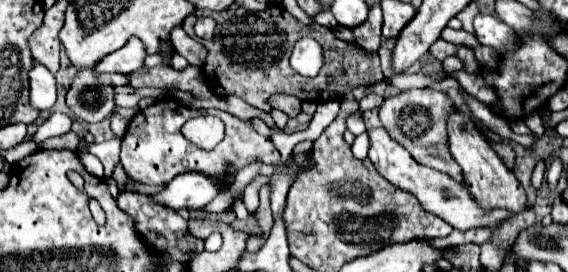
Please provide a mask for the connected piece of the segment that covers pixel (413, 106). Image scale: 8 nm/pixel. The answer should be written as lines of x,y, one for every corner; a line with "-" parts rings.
423,88
423,90
399,92
391,98
385,98
385,102
379,108
379,118
381,118
381,124
387,128
389,136
397,140
403,148
407,148
419,164
447,172
457,182
461,182
463,172
459,172
459,164
455,164
447,148
447,116
453,110
455,110
453,100
447,94
439,90

